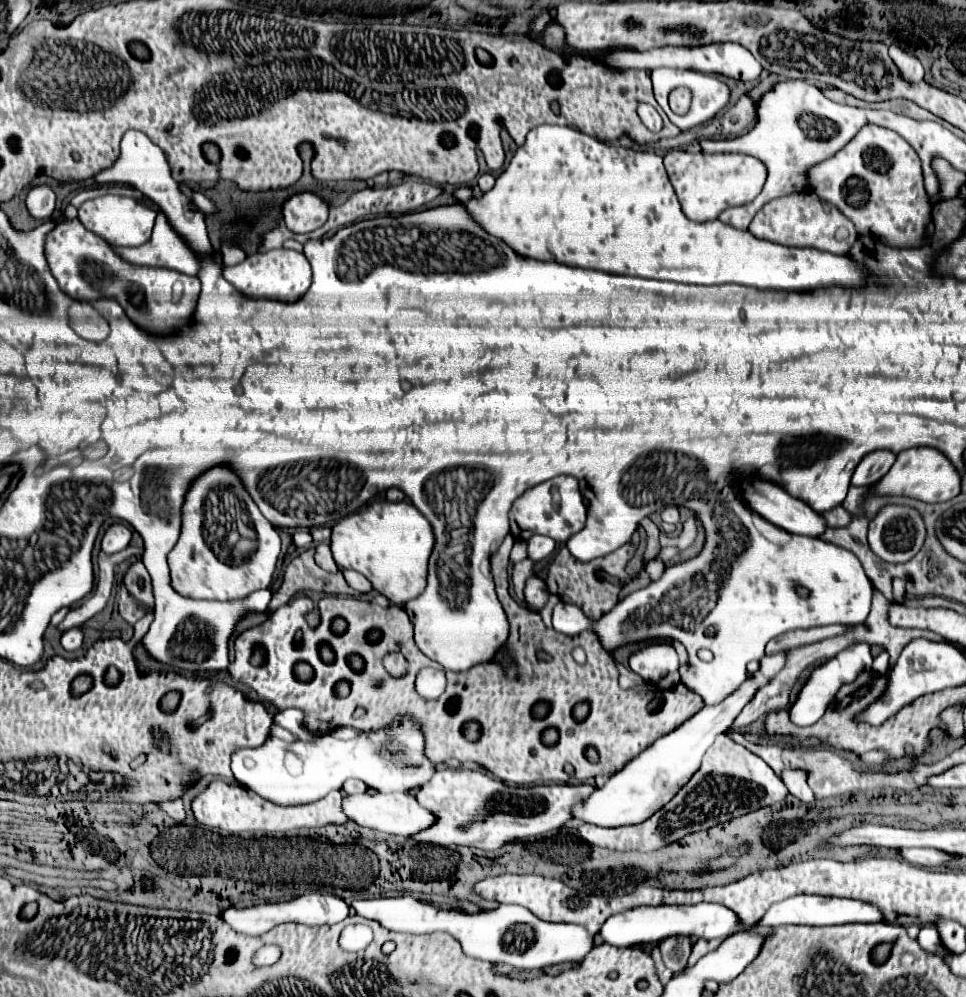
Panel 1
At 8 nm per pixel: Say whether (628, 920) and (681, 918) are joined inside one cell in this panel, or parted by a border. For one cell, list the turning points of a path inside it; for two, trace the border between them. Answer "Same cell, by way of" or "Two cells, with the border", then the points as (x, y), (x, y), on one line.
Same cell, by way of (654, 923)

